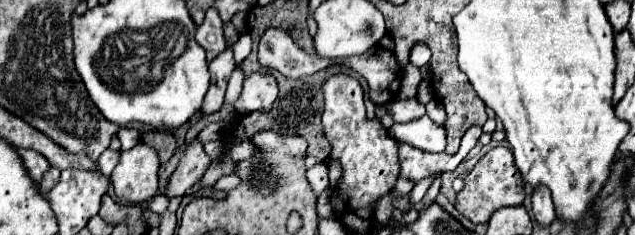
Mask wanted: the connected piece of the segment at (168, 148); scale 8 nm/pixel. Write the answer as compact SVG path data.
M147 133L147 135L143 135L143 143L151 145L159 153L161 163L169 161L171 155L175 153L175 147L177 147L177 141L171 133Z

